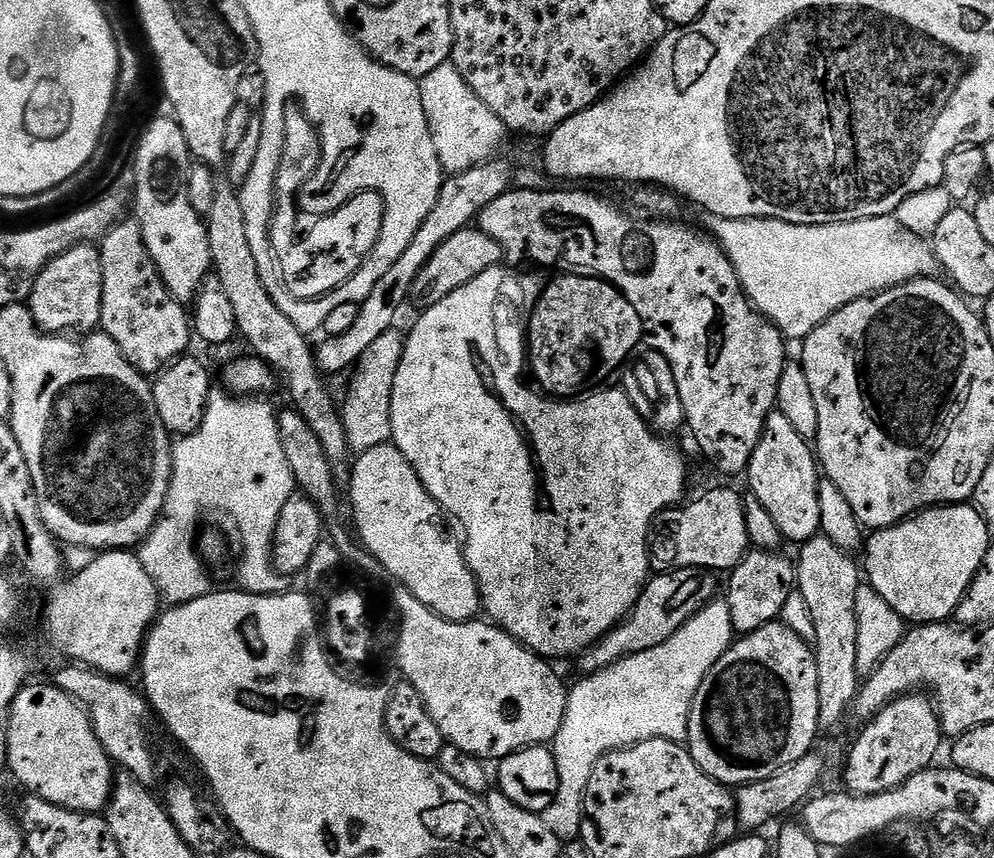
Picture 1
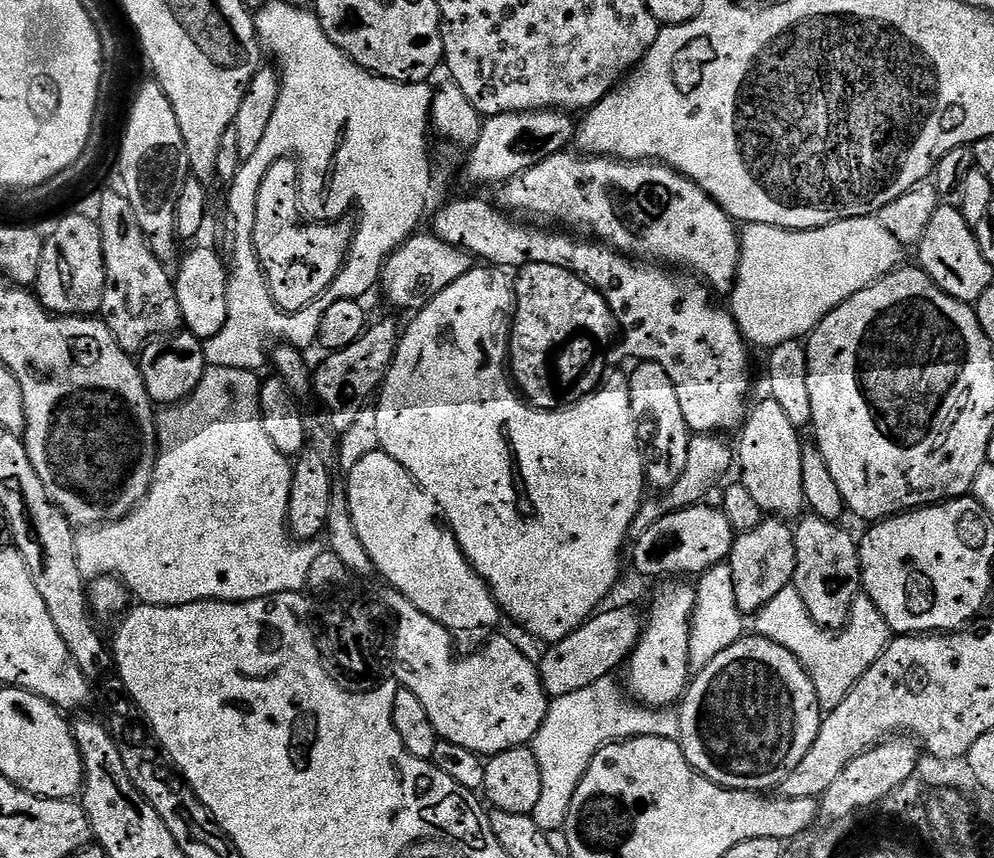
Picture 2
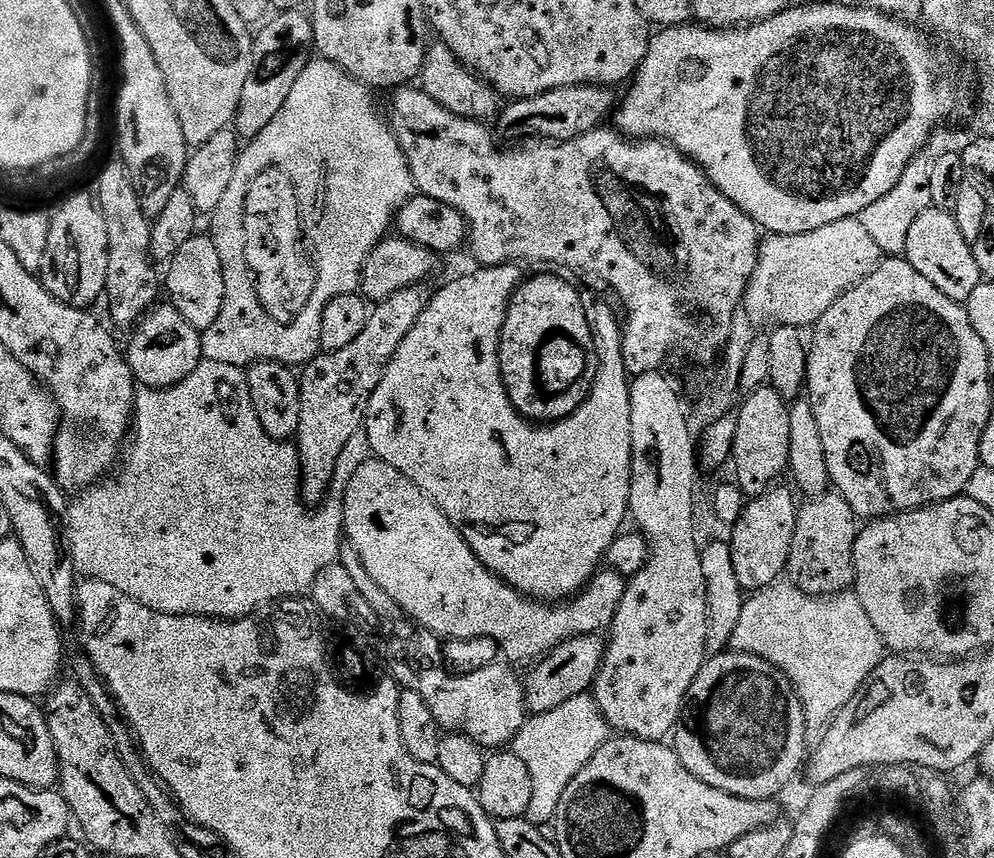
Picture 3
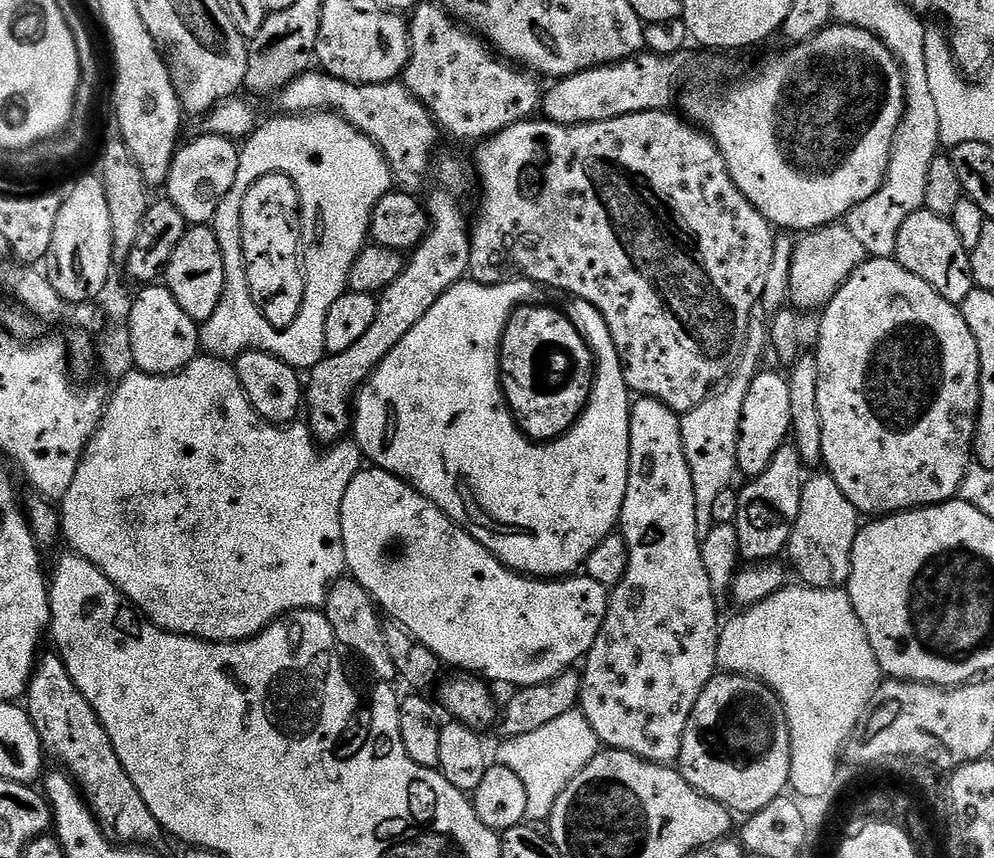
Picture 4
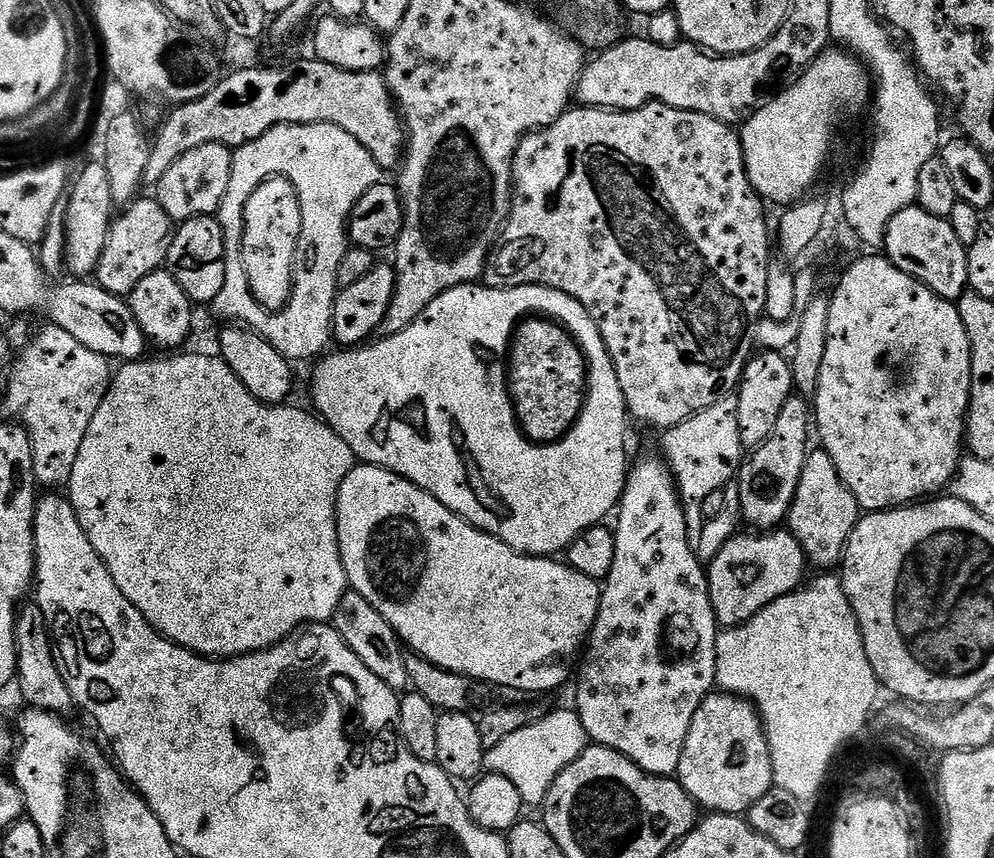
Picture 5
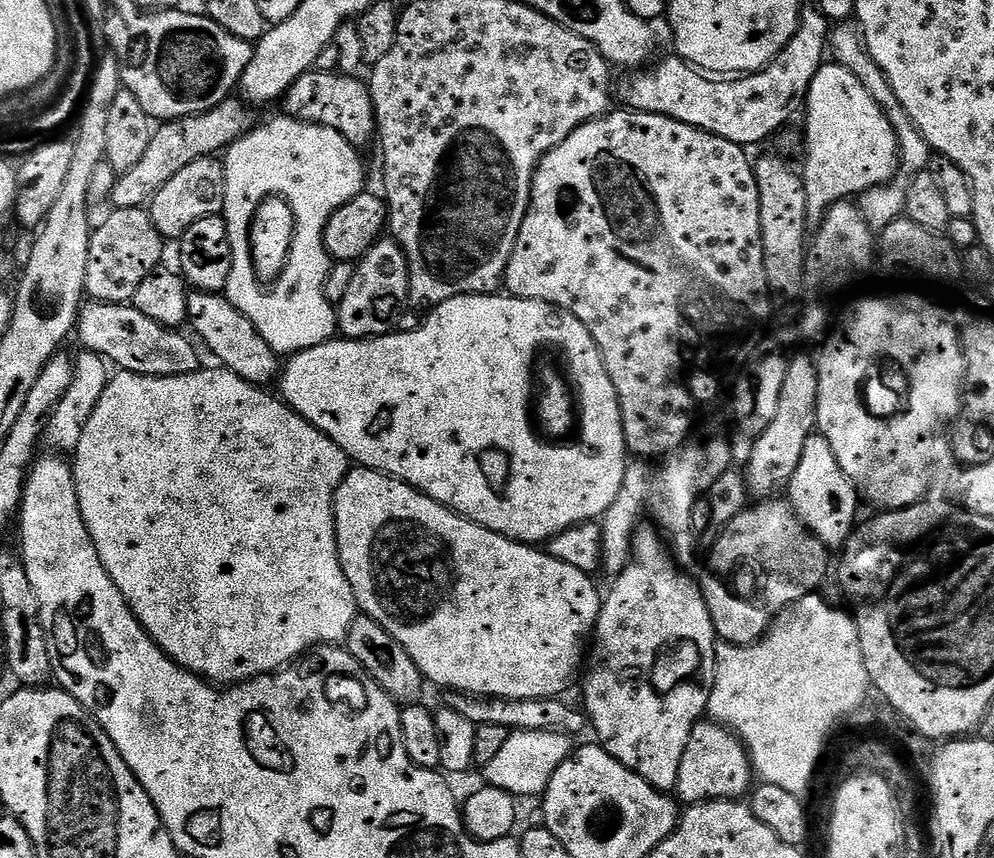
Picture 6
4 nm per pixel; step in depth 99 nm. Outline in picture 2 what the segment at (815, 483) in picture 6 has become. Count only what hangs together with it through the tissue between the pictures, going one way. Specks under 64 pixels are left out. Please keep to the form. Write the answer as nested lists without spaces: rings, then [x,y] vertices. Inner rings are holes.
[[[808,514],[795,525],[796,569],[792,584],[802,598],[810,618],[825,630],[845,628],[852,613],[852,604],[861,595],[860,565],[862,557],[857,537],[851,536],[839,523]]]

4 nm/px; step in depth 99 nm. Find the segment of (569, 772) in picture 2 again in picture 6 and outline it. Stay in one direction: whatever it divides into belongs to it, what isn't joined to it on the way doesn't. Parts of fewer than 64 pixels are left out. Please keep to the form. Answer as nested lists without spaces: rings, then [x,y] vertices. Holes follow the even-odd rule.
[[[512,732],[502,751],[489,764],[483,765],[483,783],[490,788],[506,790],[517,798],[543,797],[550,778],[554,778],[554,770],[558,770],[573,751],[574,744],[568,740],[571,739],[563,732]]]

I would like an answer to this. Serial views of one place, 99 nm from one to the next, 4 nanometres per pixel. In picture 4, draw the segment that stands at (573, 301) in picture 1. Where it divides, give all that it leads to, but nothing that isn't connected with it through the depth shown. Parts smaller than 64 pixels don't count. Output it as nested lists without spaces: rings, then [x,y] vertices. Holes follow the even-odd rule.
[[[521,305],[508,319],[500,340],[500,380],[520,431],[534,442],[547,443],[563,436],[584,411],[595,380],[595,355],[567,313],[538,305]]]

